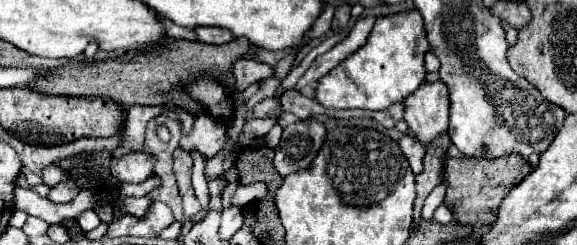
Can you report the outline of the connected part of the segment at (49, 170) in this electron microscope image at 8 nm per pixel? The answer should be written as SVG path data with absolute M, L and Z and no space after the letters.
M47 166L47 168L43 170L43 182L49 184L49 186L55 186L57 182L61 182L63 176L65 176L65 172L59 170L57 166Z

